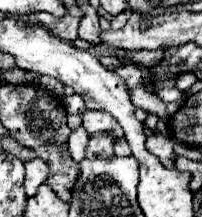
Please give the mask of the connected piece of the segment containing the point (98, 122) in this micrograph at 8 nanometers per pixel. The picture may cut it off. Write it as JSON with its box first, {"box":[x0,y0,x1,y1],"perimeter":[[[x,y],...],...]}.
{"box":[83,110,123,140],"perimeter":[[[87,110],[87,112],[83,114],[83,128],[85,128],[89,134],[105,132],[107,136],[113,136],[115,140],[121,140],[121,138],[123,138],[123,130],[121,130],[121,126],[117,124],[117,120],[115,120],[111,114],[105,114],[105,112]]]}

